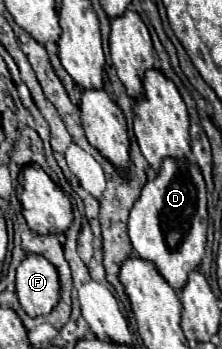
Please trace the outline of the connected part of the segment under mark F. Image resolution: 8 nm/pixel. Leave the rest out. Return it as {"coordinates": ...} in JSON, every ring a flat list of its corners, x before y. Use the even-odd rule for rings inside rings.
{"coordinates":[[28,253,16,269,16,293,30,317,48,315,60,301,60,279,56,267,38,253]]}

